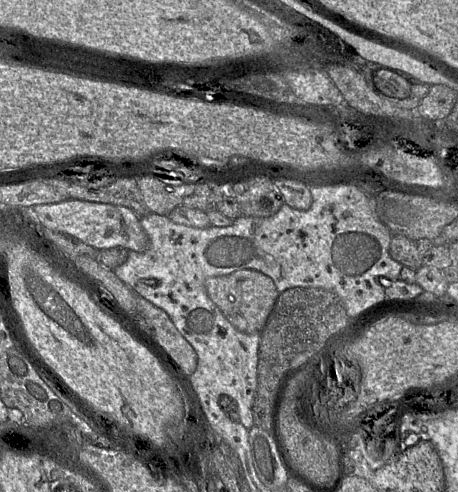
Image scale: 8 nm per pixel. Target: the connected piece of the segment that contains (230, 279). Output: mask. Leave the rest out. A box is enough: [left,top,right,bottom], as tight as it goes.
[205,269,279,332]

